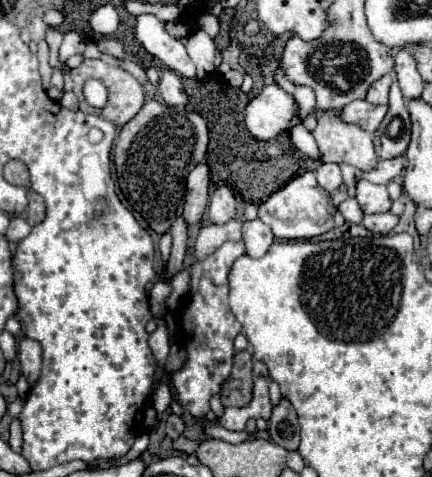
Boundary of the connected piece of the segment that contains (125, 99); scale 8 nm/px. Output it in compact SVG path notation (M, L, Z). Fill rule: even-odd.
M84 60L78 68L72 70L72 78L74 78L74 92L78 98L82 98L82 88L84 88L84 82L88 78L98 78L106 88L108 88L108 102L104 108L92 108L88 104L80 104L80 110L82 112L94 112L94 114L100 114L104 116L106 120L112 120L116 126L122 126L124 122L128 122L130 118L134 118L138 114L138 110L144 106L146 102L146 94L144 94L144 88L142 84L128 72L124 72L122 68L114 68L110 64L106 64L104 60Z

